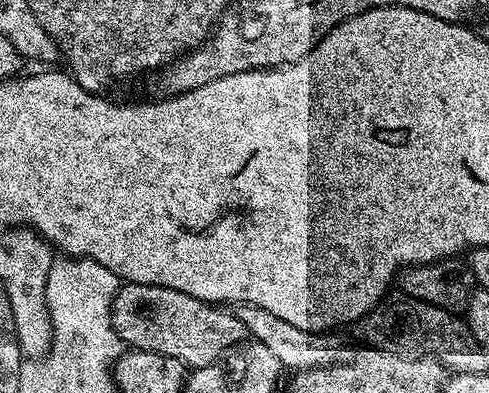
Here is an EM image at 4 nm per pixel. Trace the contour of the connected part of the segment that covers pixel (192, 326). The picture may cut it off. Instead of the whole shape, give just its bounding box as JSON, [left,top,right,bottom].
[111,283,248,369]

